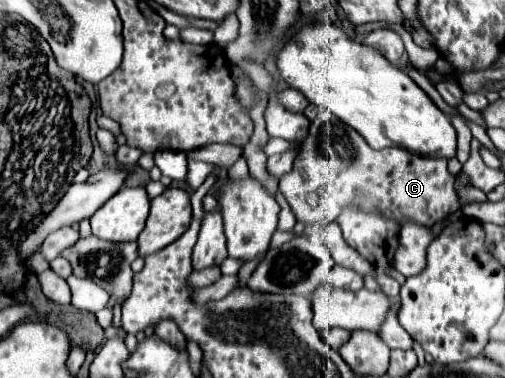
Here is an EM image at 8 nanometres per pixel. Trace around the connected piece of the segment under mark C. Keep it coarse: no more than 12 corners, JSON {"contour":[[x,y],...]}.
{"contour":[[320,109],[280,193],[296,221],[348,203],[434,225],[446,159],[376,151]]}

